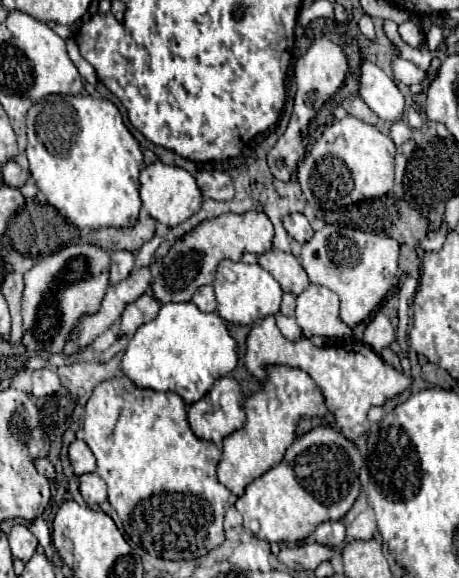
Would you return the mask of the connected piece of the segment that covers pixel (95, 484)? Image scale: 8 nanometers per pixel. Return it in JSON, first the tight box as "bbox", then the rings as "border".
{"bbox":[80,473,106,505],"border":[[[96,473],[80,477],[80,493],[88,505],[100,505],[106,501],[106,483]]]}

